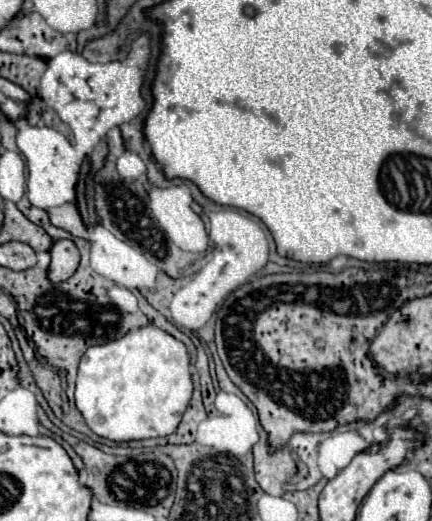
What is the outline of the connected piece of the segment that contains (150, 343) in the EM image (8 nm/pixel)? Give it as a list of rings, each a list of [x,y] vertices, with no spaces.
[[[147,325],[85,351],[79,363],[75,403],[93,433],[123,443],[171,435],[181,423],[191,391],[187,347],[163,329]]]

